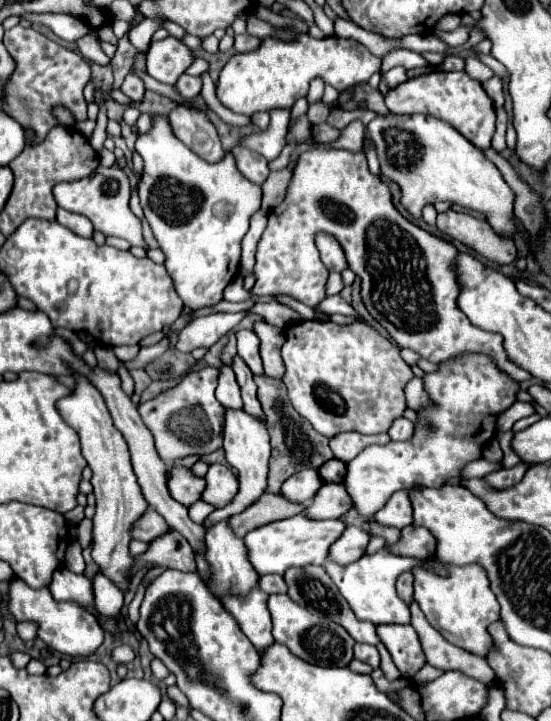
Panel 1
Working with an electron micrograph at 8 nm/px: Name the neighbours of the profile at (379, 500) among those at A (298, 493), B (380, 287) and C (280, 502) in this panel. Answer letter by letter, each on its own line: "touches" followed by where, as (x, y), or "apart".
A: apart
B: touches (490, 360)
C: apart

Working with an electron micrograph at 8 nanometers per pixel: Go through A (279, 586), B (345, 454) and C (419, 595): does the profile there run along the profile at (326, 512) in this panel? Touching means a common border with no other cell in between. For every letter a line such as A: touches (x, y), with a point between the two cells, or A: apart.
A: apart
B: apart
C: apart

